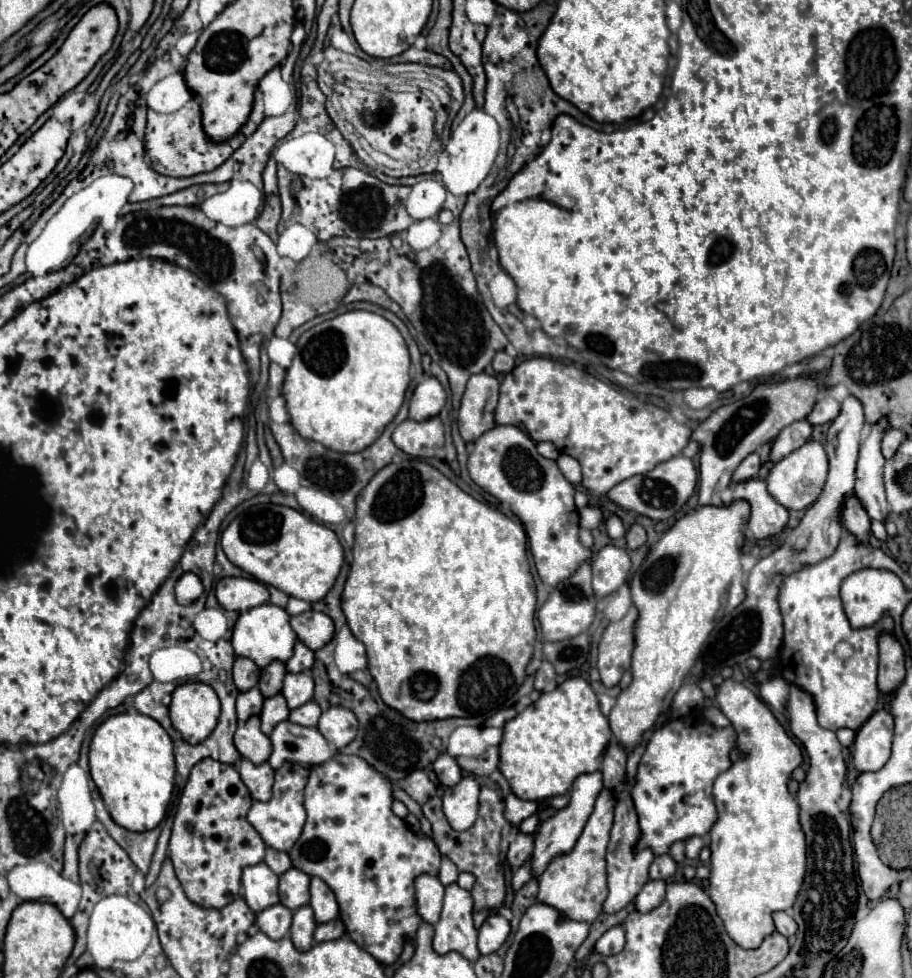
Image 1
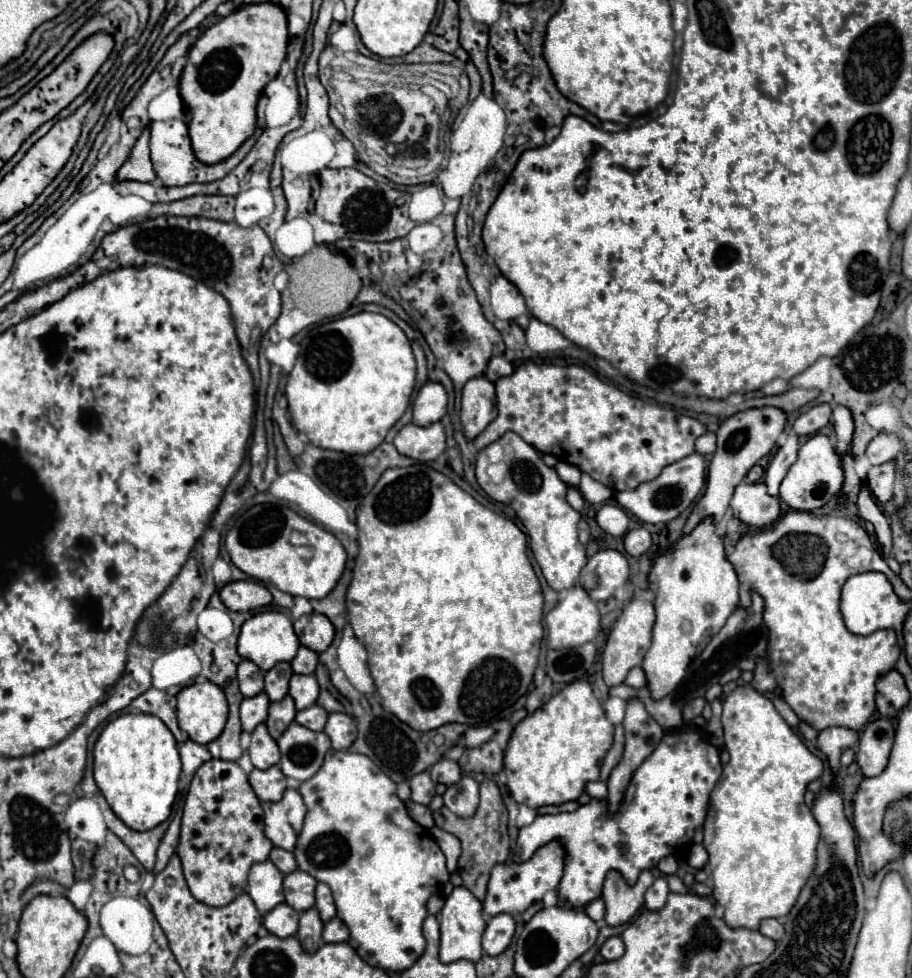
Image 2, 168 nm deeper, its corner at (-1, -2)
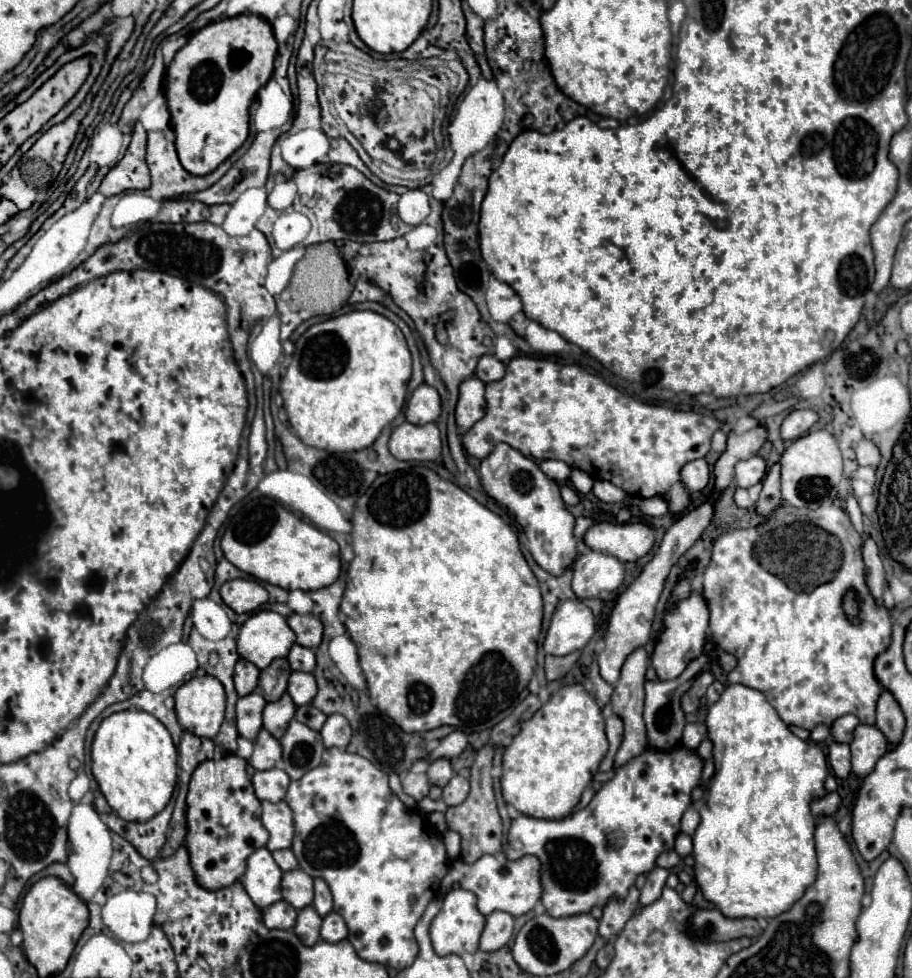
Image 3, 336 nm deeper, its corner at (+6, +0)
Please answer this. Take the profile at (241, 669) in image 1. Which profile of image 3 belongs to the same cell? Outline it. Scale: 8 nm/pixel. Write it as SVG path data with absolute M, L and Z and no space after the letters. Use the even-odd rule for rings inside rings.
M240 659L236 663L236 669L234 669L234 683L236 683L236 691L240 697L252 693L256 687L258 687L258 675L260 675L260 669L256 665L252 665L250 661L246 659Z

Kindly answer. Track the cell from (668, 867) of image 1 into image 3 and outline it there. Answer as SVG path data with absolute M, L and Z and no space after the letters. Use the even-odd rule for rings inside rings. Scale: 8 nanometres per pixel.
M664 851L660 857L658 857L658 861L656 861L660 867L664 867L664 869L672 869L672 867L676 867L678 863L680 863L680 855L676 853L676 851Z

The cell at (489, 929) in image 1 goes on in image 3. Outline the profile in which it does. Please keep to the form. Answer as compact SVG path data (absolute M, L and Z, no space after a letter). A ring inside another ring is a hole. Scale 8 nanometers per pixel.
M494 911L486 917L486 927L480 939L482 951L498 951L502 949L514 931L514 917L504 911Z

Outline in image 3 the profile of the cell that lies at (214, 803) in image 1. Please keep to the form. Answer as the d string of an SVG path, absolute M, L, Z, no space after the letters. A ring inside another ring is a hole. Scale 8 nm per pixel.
M224 755L216 761L204 761L192 775L188 789L188 837L186 847L190 853L190 863L196 873L196 879L206 889L222 889L238 881L246 871L246 859L260 847L268 843L268 833L260 821L262 805L254 795L252 781L246 773L248 761L238 755Z

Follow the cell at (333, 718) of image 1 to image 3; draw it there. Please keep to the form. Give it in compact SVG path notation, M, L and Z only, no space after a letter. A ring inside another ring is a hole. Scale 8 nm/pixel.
M334 713L334 715L330 715L326 719L320 735L324 739L324 747L340 747L340 749L344 749L350 743L352 729L350 729L346 717Z

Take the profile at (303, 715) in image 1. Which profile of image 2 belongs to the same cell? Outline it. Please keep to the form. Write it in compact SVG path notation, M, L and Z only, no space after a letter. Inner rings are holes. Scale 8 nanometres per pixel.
M311 705L311 707L307 707L307 709L297 711L295 721L297 721L299 725L311 729L311 731L323 731L325 721L327 721L327 715L329 715L329 713L327 713L323 707Z

